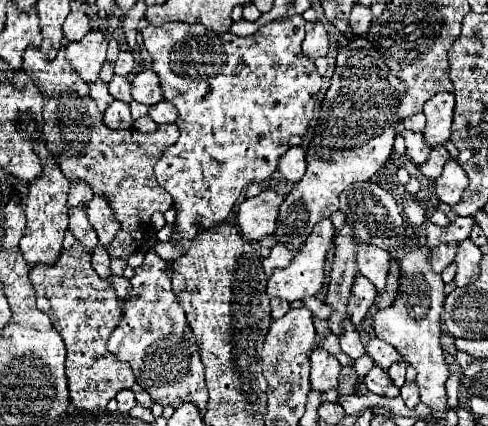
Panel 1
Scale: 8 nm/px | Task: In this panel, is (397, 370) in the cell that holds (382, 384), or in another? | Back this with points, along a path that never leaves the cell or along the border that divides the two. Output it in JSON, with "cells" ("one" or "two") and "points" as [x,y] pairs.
{"cells":"two","points":[[387,371],[390,375],[390,378],[392,379],[392,382],[394,382],[394,384],[399,389]]}

